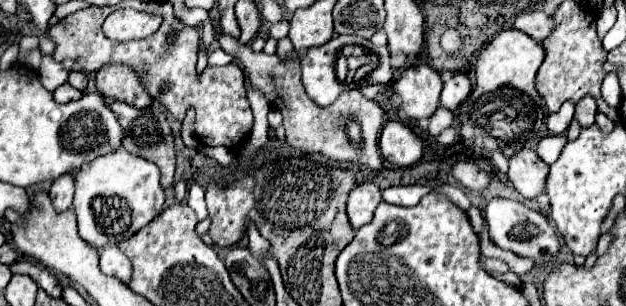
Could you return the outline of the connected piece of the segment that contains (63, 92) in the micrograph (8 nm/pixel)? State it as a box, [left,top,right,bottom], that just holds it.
[54,84,82,102]

